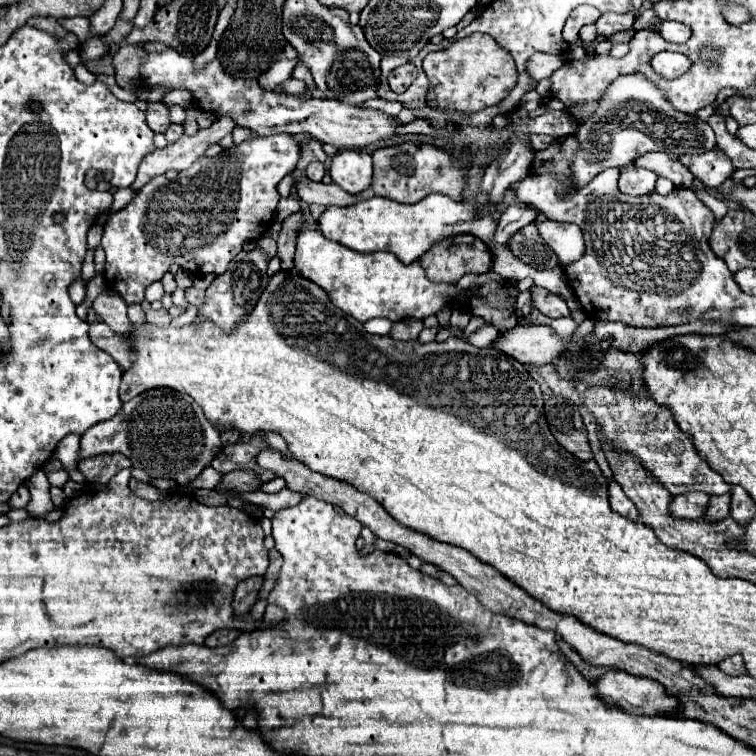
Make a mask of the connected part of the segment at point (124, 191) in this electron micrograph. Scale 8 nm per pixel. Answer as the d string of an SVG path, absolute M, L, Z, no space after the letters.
M117 188L117 190L113 192L113 206L111 206L111 212L109 212L105 218L109 218L113 212L125 208L125 206L133 200L133 196L135 196L135 192L133 192L131 188Z

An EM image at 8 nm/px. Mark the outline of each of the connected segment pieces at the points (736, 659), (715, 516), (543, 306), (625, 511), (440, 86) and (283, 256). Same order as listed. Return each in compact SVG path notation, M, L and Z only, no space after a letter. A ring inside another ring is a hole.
M735 654L735 656L729 656L729 658L725 658L723 662L719 662L719 664L717 664L717 668L719 668L721 672L729 674L729 676L741 676L741 674L747 674L741 654Z
M711 496L709 504L707 504L705 520L719 522L719 520L727 518L729 516L729 502L731 502L731 496Z
M533 286L531 288L531 306L537 308L541 314L549 316L549 318L569 316L569 310L567 310L565 300L561 300L559 296L555 296L555 294L539 288L539 286Z
M615 480L609 482L609 504L611 504L613 512L617 512L617 514L621 514L621 516L625 516L625 518L629 518L633 522L639 520L635 504L625 496L625 492L621 490L621 486Z
M469 34L445 50L427 54L423 70L431 82L427 104L441 110L458 110L463 114L473 114L499 104L517 84L517 68L511 54L489 34Z
M297 212L293 216L289 216L279 232L277 238L277 256L281 260L281 270L289 272L293 270L293 254L295 254L295 238L297 238L297 230L303 222L303 214Z

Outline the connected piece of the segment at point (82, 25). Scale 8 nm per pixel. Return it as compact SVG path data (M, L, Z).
M75 16L75 18L59 18L59 24L63 24L69 32L77 34L81 42L89 40L93 34L89 32L89 20L85 16Z

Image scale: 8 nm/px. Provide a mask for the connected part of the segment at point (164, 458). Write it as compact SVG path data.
M143 394L135 396L131 402L123 404L115 418L101 422L99 426L91 426L91 430L81 436L79 458L83 460L99 454L121 452L133 462L133 468L147 470L151 478L167 478L179 486L187 486L205 466L211 464L215 454L221 450L223 444L219 432L203 416L203 410L193 400L189 404L185 402L181 412L167 414L167 410L157 408L145 410L143 398Z

